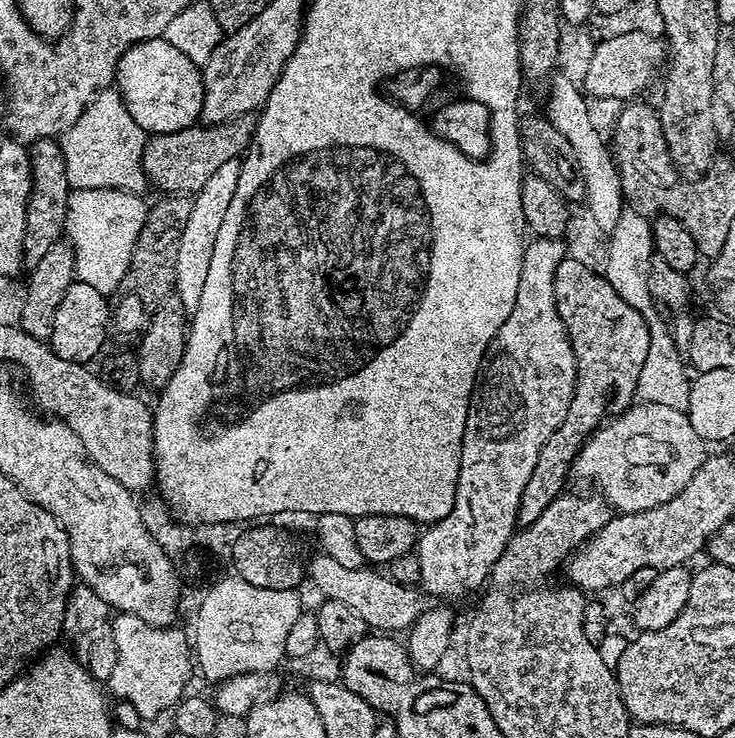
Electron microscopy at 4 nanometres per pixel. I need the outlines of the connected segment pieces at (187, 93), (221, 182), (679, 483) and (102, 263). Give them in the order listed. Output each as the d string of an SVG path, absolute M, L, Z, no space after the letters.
M166 39L131 44L116 63L114 84L130 118L134 118L145 134L182 131L193 127L200 117L204 101L201 69Z
M239 159L223 163L195 193L190 216L186 219L185 228L181 230L180 240L175 244L174 290L180 294L180 300L188 310L194 310L202 298L202 286L206 286L206 274L210 271L210 257L214 255L214 242L218 242L218 230L222 230L222 218L226 218L230 198L234 198L234 190L238 190L240 165Z
M644 402L639 406L633 406L627 412L617 415L612 425L609 423L601 427L598 432L598 437L600 436L601 442L604 443L601 470L612 492L611 503L620 507L619 511L624 514L645 512L662 502L670 502L670 498L677 496L690 482L690 478L694 478L694 474L704 465L706 459L706 441L695 432L687 411L679 412L671 403Z
M72 188L69 191L62 232L70 245L74 276L79 283L111 294L122 282L131 265L131 254L146 213L146 203L138 196L135 191L122 188Z

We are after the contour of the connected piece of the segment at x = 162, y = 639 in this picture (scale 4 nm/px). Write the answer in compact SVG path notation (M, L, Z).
M121 612L115 617L120 624L120 644L118 645L118 666L110 679L113 690L130 696L136 712L152 720L164 711L175 709L185 695L188 671L193 671L194 660L190 655L190 640L176 628L155 628L142 622L142 618Z

